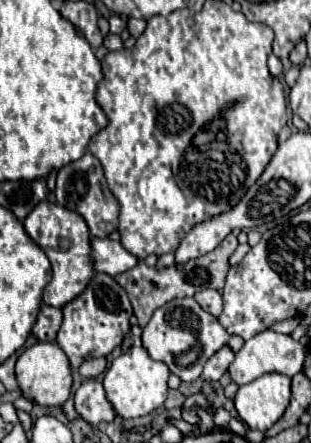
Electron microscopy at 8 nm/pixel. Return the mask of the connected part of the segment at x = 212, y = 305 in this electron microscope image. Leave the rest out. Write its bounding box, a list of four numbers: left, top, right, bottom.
[195,288,223,317]

